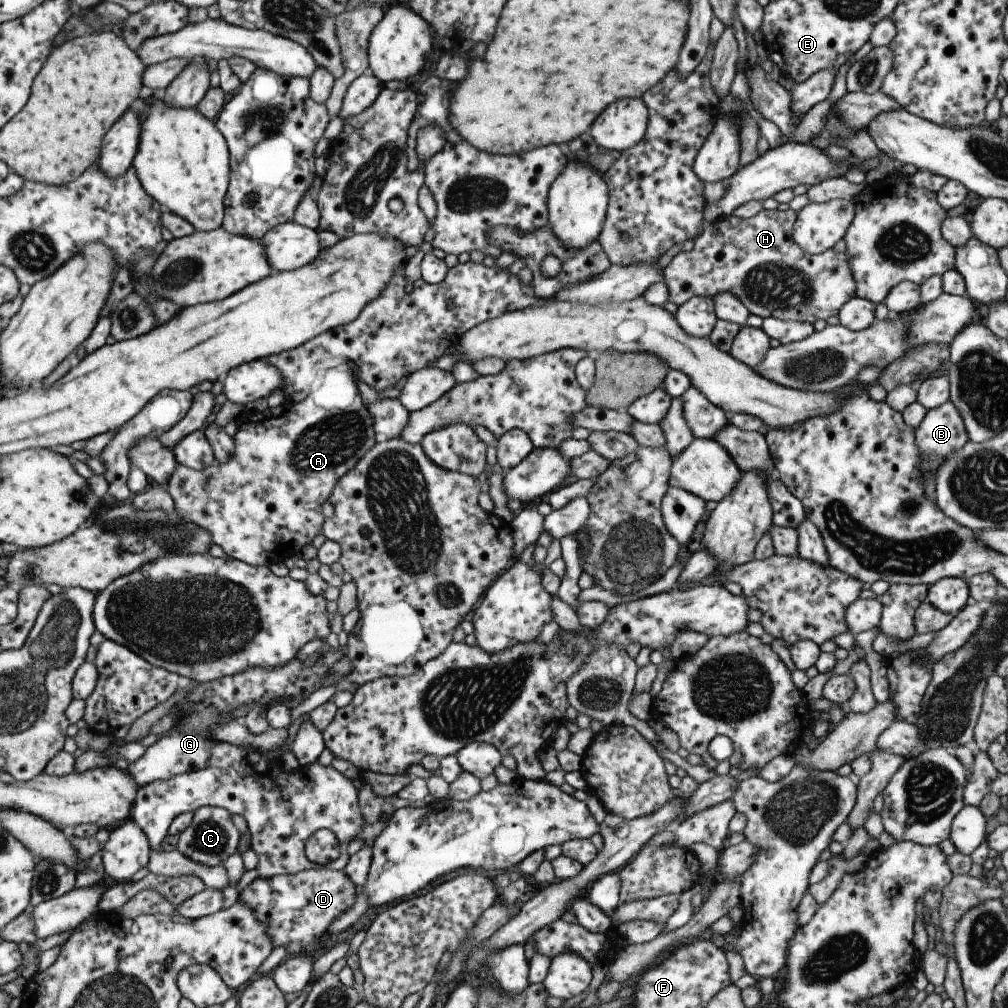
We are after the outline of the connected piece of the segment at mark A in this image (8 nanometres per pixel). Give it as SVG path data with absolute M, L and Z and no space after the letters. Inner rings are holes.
M355 394L345 408L323 409L307 395L297 403L286 400L261 412L243 410L236 420L230 459L201 470L178 464L165 489L173 499L176 515L185 523L195 523L206 530L212 544L217 544L227 557L249 566L268 567L289 556L300 556L300 550L321 534L321 504L327 500L332 486L373 446L374 437L371 415L359 394Z

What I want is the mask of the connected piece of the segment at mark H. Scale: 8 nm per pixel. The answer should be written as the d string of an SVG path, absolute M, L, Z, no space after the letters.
M761 209L746 219L729 215L704 224L702 231L693 240L692 249L679 252L663 268L668 300L679 306L693 297L713 298L717 293L727 291L741 301L749 315L760 319L772 316L782 321L812 325L817 319L825 321L835 317L841 306L856 296L848 256L845 252L834 252L832 248L818 255L804 253L790 237L795 219L796 212L791 209Z

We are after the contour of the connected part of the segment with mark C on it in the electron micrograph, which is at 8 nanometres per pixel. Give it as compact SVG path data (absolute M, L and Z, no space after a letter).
M202 806L196 808L192 813L189 826L186 826L178 834L175 848L185 858L194 863L214 867L223 864L223 860L236 852L240 834L231 821L231 813L221 807Z

